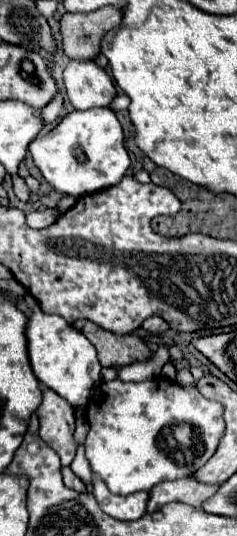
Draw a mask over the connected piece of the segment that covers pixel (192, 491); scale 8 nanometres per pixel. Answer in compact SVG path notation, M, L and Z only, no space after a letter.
M193 478L161 482L159 486L153 486L153 490L149 490L147 512L157 512L161 506L169 502L185 502L185 504L199 508L205 500L209 500L217 492L217 488L219 486L199 484Z

